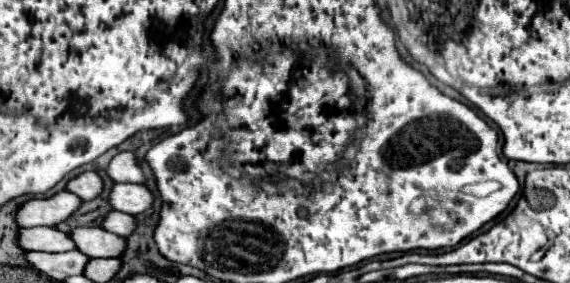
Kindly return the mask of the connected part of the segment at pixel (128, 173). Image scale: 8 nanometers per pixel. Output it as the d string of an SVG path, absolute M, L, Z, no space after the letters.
M131 151L117 153L111 163L107 165L107 175L115 183L143 183L143 171L135 161L135 155Z

